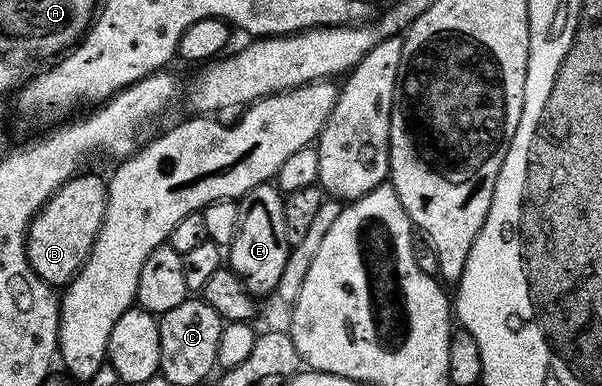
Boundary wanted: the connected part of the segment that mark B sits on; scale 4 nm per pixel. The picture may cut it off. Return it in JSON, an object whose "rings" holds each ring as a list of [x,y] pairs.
{"rings":[[[81,172],[71,178],[36,213],[28,229],[26,254],[30,268],[53,288],[63,288],[76,277],[84,266],[94,240],[104,223],[108,203],[108,183],[93,172]]]}

